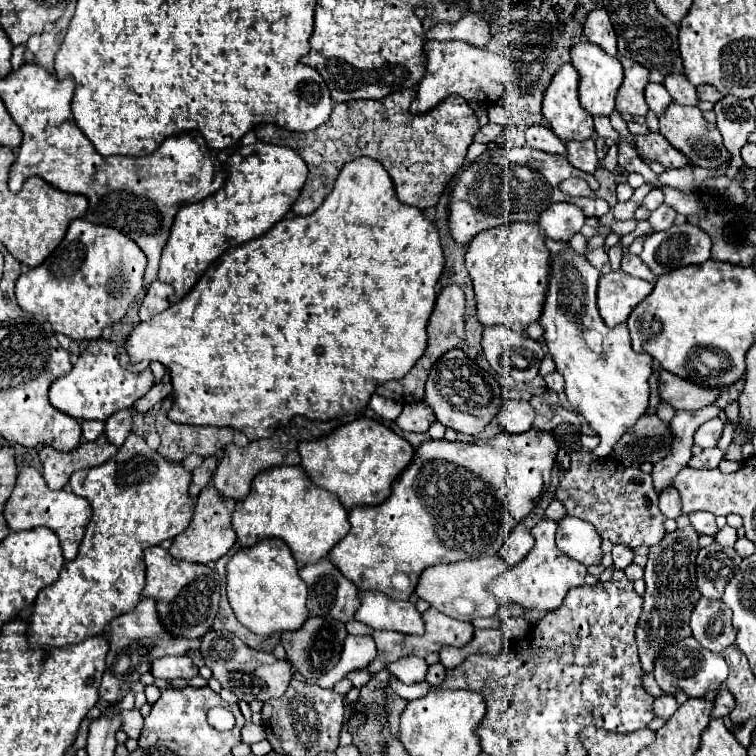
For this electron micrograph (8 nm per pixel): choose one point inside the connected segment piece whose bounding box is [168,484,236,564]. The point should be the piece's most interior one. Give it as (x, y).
(209, 536)

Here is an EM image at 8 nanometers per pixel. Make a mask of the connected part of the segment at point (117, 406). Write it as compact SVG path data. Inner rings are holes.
M98 338L92 340L88 348L78 356L74 368L50 386L50 404L76 420L106 420L118 410L132 408L132 404L142 398L152 386L154 376L150 370L140 374L126 372L118 362L118 346L114 342Z

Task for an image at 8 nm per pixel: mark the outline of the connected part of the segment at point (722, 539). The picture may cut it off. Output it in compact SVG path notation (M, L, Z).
M724 526L722 530L716 532L716 542L720 542L720 546L734 546L736 542L736 530L730 526Z

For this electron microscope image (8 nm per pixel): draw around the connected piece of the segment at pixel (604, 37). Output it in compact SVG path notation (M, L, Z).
M594 10L586 16L584 36L588 42L598 44L608 56L616 56L616 32L604 10Z

